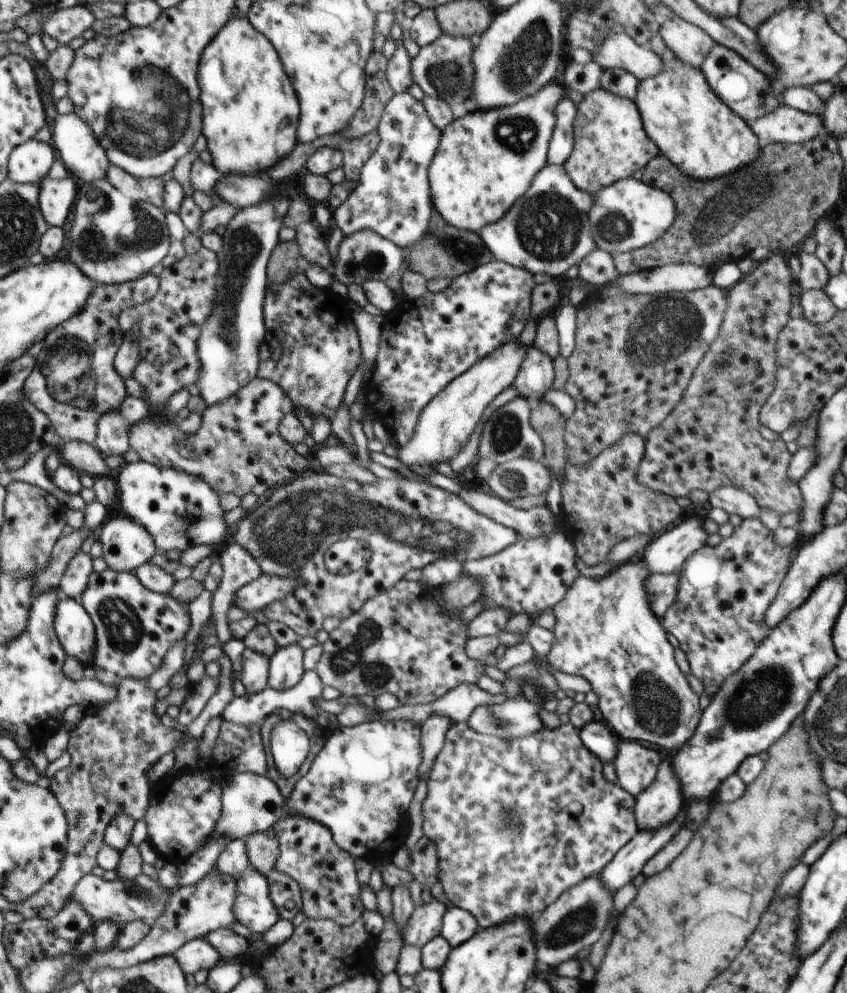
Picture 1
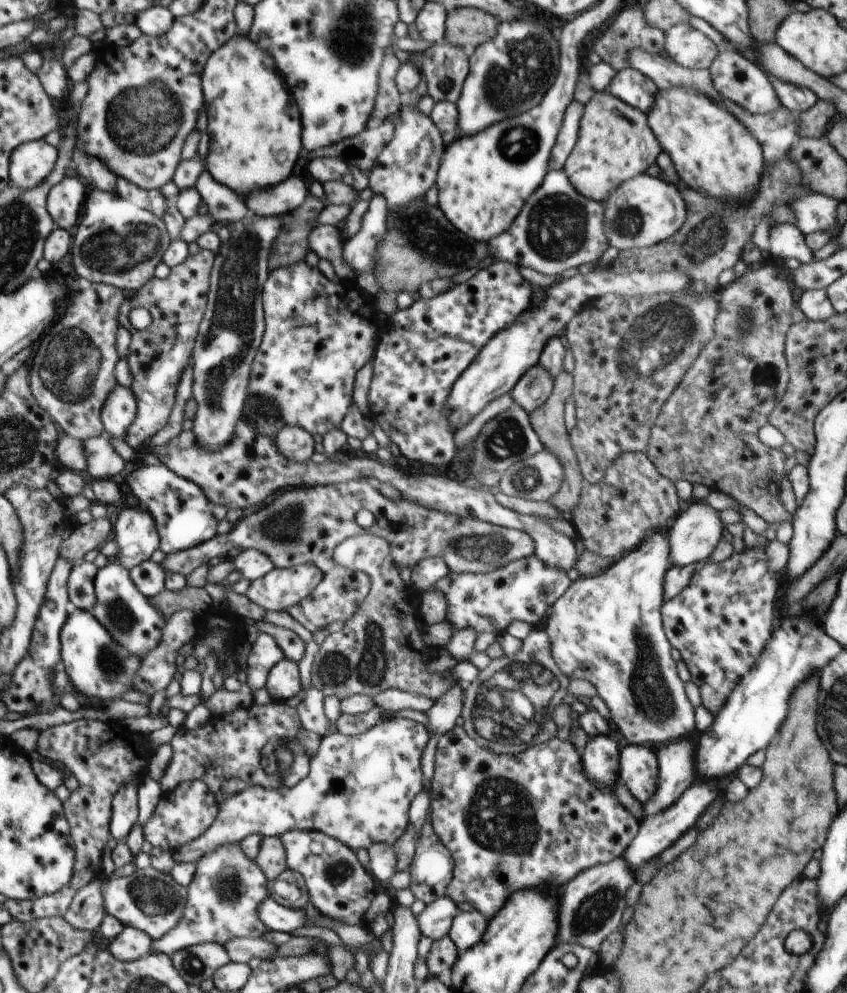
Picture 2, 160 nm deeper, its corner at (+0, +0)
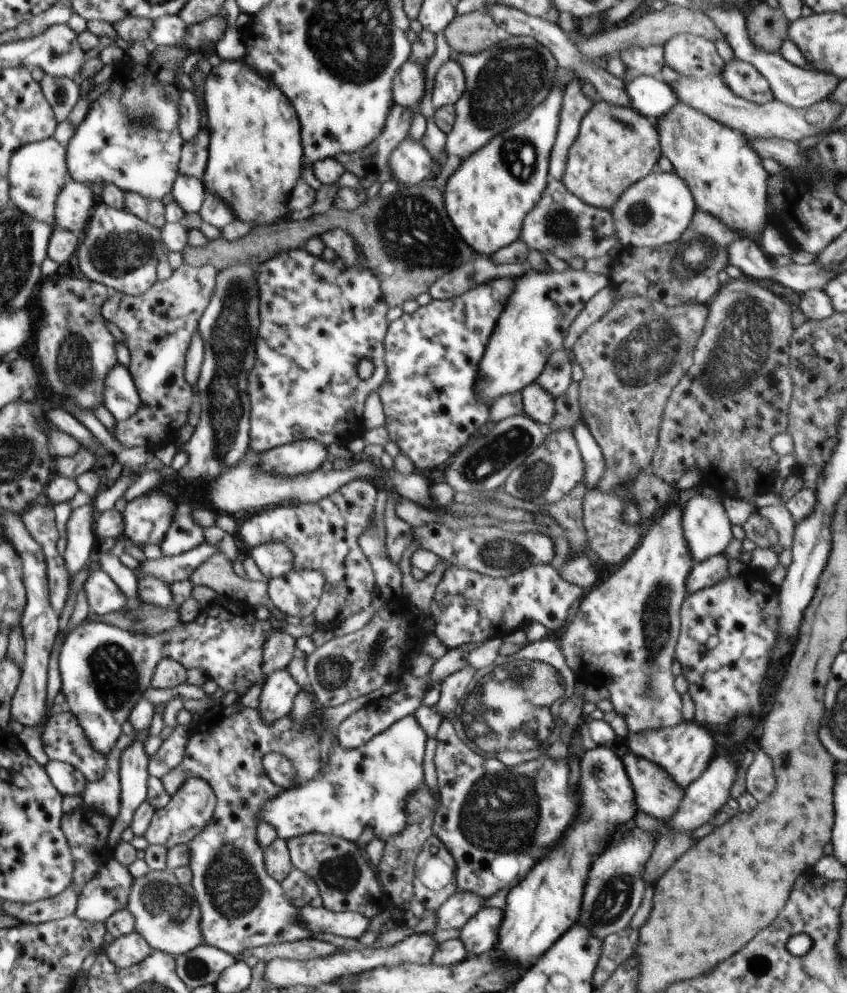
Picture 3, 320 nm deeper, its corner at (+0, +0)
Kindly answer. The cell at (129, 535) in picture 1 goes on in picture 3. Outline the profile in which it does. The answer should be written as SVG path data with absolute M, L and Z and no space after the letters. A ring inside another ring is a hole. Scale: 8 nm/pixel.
M159 488L128 501L123 512L123 536L137 546L160 544L171 527L177 505Z

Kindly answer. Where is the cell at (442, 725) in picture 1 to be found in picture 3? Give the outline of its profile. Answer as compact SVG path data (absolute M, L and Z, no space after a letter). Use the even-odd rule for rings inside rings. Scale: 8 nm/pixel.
M468 664L464 668L453 672L448 678L441 682L438 689L441 697L436 704L436 708L443 714L443 718L452 717L458 702L468 690L470 680L476 674L476 669Z

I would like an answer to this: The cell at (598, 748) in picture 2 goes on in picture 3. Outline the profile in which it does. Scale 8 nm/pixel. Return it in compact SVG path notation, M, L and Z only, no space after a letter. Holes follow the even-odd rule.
M600 745L579 758L580 812L576 822L559 838L556 848L535 864L507 896L503 923L495 950L499 959L516 963L520 970L530 968L580 916L584 887L592 861L606 850L617 835L633 826L639 810L636 795L623 760L612 747Z

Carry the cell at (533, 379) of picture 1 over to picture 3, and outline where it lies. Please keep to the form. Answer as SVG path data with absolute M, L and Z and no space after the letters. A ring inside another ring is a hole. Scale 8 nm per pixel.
M537 382L525 386L521 390L523 396L523 412L534 422L548 427L555 415L555 400Z

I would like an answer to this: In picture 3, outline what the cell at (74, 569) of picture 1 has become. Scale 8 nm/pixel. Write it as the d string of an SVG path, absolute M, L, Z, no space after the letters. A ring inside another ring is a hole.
M101 568L86 579L83 588L96 615L122 611L127 606L127 596Z

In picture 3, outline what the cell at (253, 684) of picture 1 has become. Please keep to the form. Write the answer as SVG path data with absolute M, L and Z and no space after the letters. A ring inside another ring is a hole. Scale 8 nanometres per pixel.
M282 631L272 633L263 646L262 670L266 676L286 669L297 653L295 638Z

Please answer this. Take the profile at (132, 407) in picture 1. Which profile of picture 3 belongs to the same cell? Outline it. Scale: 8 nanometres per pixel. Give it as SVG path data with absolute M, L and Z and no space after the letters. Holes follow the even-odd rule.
M117 362L104 377L102 403L116 421L126 420L138 410L140 397L128 367L122 363Z

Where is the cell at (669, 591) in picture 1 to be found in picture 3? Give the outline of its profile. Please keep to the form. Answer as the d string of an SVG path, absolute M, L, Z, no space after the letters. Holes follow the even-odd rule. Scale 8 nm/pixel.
M724 553L711 556L694 564L686 581L687 591L690 594L711 587L728 577L730 574L727 556Z

